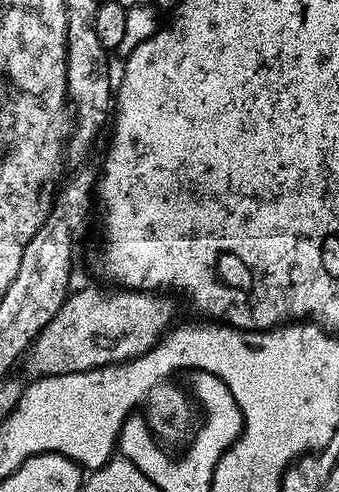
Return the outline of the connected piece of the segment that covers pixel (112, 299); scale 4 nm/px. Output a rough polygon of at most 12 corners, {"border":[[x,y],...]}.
{"border":[[84,288],[27,350],[29,377],[146,354],[171,295]]}

